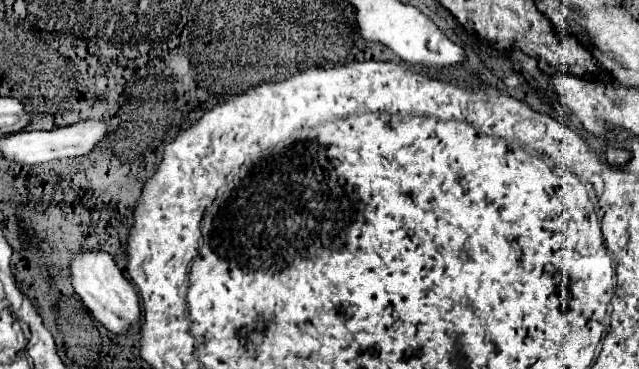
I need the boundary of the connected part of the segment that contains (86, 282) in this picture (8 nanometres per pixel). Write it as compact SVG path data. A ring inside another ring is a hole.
M85 252L71 264L73 288L91 310L91 314L115 336L125 336L133 326L139 324L139 298L135 288L125 280L121 270L115 266L107 252Z

